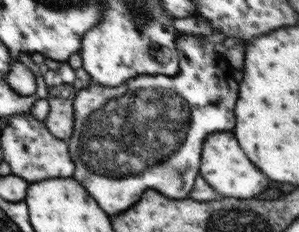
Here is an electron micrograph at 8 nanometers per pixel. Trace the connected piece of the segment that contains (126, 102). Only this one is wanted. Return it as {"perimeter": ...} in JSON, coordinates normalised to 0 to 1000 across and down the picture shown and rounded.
{"perimeter":[[[595,147],[589,211],[595,216],[599,246],[599,297],[595,315],[579,328],[522,319],[522,323],[455,323],[441,341],[428,341],[421,358],[395,366],[395,375],[341,375],[311,353],[291,353],[288,371],[258,392],[247,427],[247,578],[241,578],[224,603],[231,634],[234,677],[244,685],[251,733],[244,767],[261,776],[261,789],[274,793],[274,806],[288,810],[288,823],[301,823],[301,841],[314,849],[321,841],[321,875],[361,918],[361,927],[401,927],[415,918],[421,901],[435,901],[475,841],[482,823],[495,815],[522,815],[535,832],[548,832],[555,849],[569,858],[615,858],[635,841],[642,806],[649,806],[649,772],[662,763],[662,737],[669,737],[669,694],[676,677],[676,634],[686,599],[709,578],[729,578],[732,569],[769,565],[783,556],[789,522],[783,522],[783,453],[789,453],[789,427],[796,427],[799,358],[783,341],[776,306],[779,293],[759,272],[746,233],[729,233],[719,194],[682,172],[682,155],[656,147]]]}

